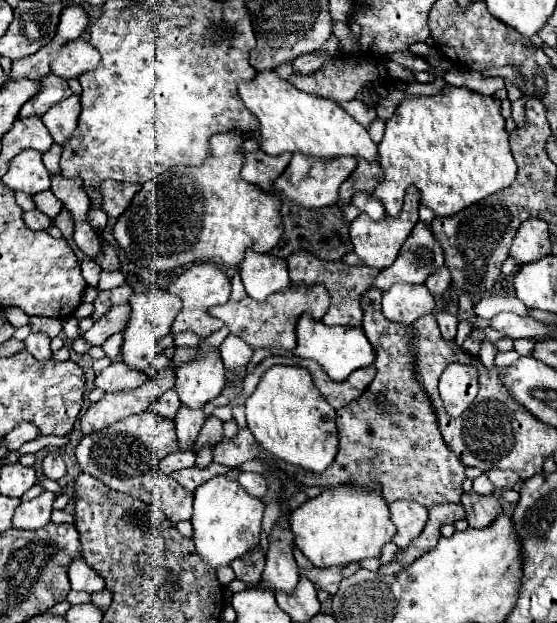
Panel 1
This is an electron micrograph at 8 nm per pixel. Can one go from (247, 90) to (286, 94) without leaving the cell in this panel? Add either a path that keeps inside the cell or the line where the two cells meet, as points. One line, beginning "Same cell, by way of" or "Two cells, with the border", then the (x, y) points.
Same cell, by way of (262, 101)

